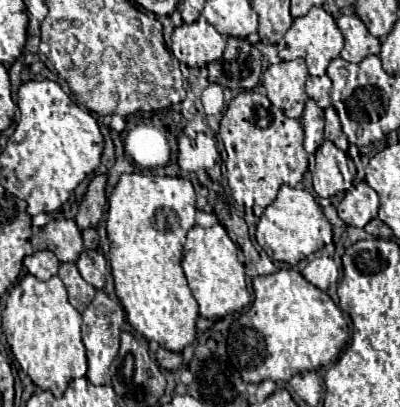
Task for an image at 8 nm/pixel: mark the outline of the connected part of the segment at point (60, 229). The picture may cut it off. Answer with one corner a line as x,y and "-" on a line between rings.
52,219
42,229
42,244
38,247
50,249
60,261
76,261
82,247
82,233
74,219

